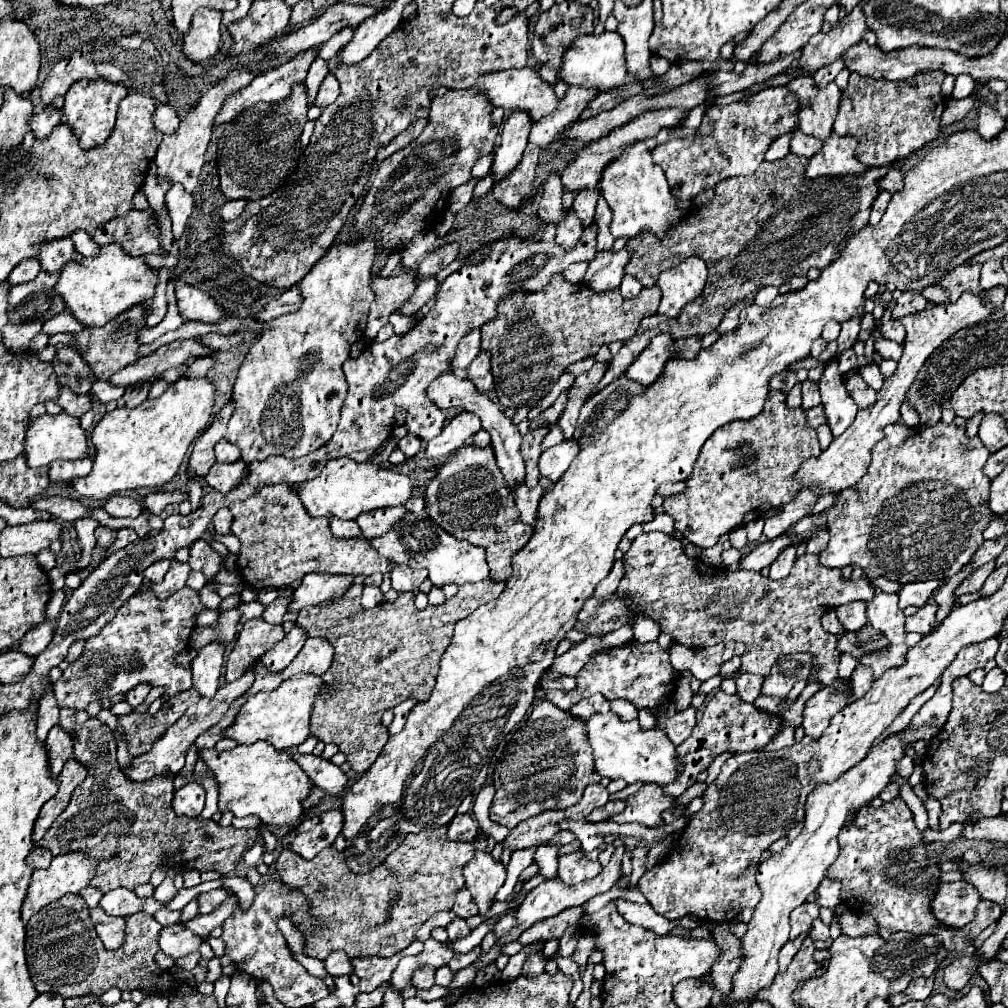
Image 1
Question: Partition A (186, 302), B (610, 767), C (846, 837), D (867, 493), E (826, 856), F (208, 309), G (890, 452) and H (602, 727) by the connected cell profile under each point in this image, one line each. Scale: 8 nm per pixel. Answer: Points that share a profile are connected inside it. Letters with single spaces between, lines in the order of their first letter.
A F
B H
C
D G
E

